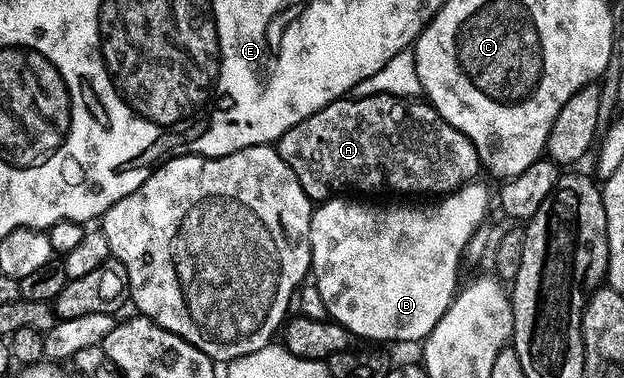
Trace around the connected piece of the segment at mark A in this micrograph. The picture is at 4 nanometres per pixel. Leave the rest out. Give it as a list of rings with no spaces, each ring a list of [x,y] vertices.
[[[395,95],[369,96],[362,100],[350,97],[340,99],[291,128],[283,138],[277,140],[275,149],[283,161],[287,161],[295,177],[299,177],[307,197],[317,205],[349,193],[345,191],[362,191],[365,195],[373,195],[388,187],[405,195],[444,197],[468,187],[483,171],[473,142],[459,133],[459,129],[452,127],[433,106],[416,98],[399,99]]]

